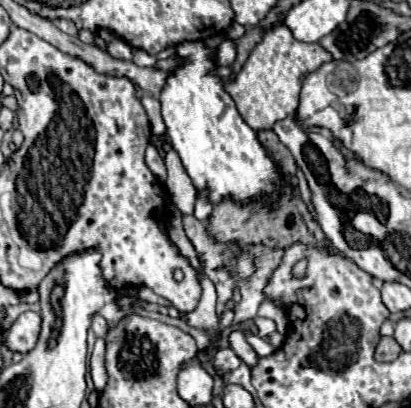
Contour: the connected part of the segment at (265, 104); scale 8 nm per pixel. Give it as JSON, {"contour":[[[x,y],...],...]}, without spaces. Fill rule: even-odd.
{"contour":[[[279,25],[265,33],[263,41],[251,51],[247,63],[237,73],[235,81],[225,83],[225,89],[237,103],[241,117],[251,129],[271,129],[275,121],[285,119],[287,115],[297,111],[303,79],[331,59],[331,53],[325,51],[319,43],[297,41],[293,39],[293,33],[287,25]]]}

